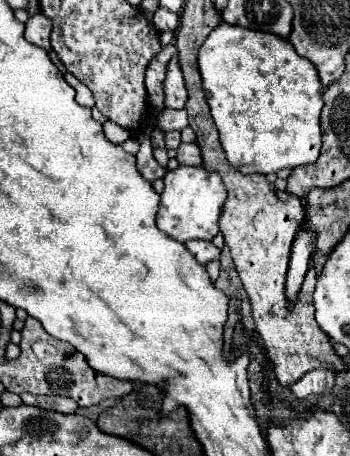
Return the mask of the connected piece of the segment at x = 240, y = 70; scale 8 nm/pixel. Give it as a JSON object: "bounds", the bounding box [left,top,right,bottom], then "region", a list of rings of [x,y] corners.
{"bounds":[198,23,322,173],"region":[[[220,23],[206,37],[198,49],[198,69],[202,75],[202,87],[208,97],[210,113],[220,135],[226,159],[240,173],[276,173],[284,167],[294,169],[300,165],[312,165],[320,157],[322,133],[320,133],[320,111],[322,111],[322,85],[318,71],[310,59],[304,59],[296,49],[272,35],[238,25]]]}

